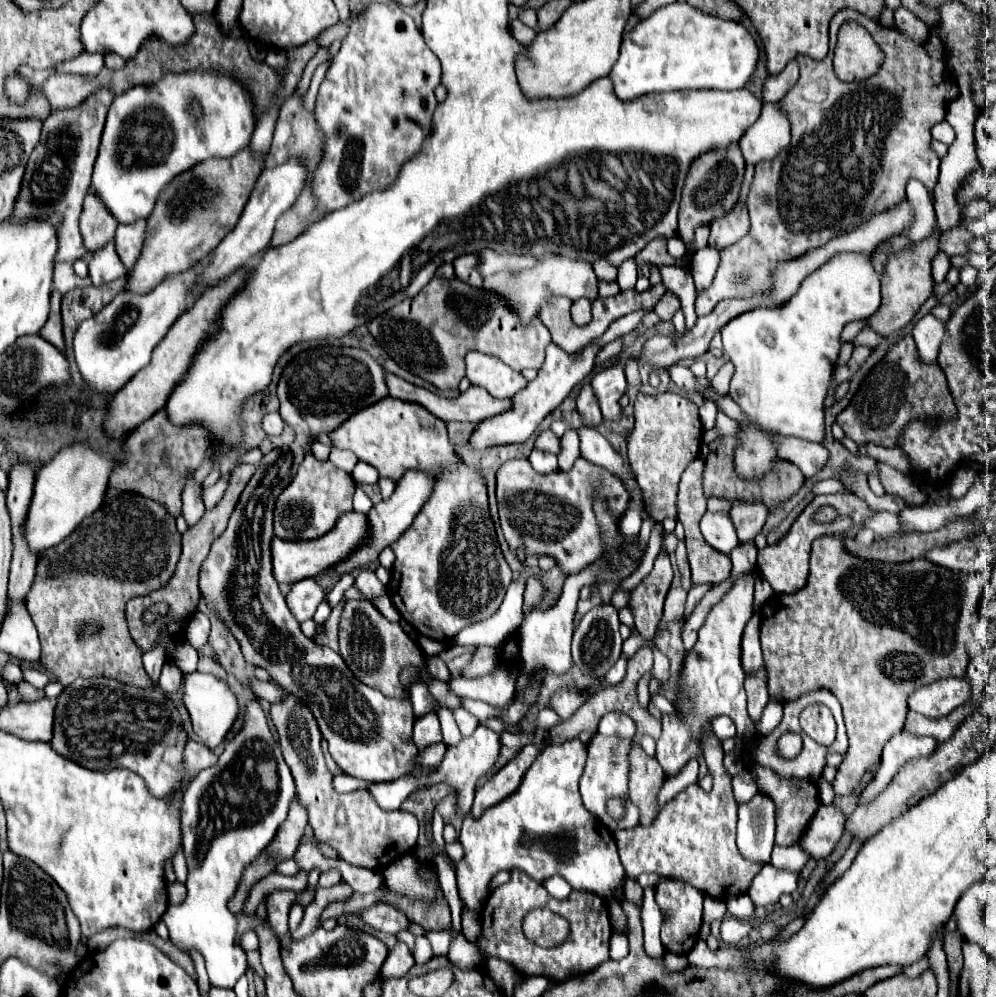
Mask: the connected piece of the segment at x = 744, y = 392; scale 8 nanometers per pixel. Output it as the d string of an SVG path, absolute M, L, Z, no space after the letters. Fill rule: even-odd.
M872 250L870 254L854 254L854 252L842 252L842 254L836 254L832 260L828 260L824 266L820 266L816 272L812 272L804 282L802 282L802 288L784 304L784 308L778 308L778 310L748 310L736 318L732 318L722 330L722 342L724 342L724 350L726 354L730 356L732 364L736 366L736 372L734 372L734 378L730 382L730 396L740 404L740 408L746 412L750 424L744 426L742 424L742 432L738 434L740 438L740 446L736 448L736 472L744 478L744 480L750 480L750 478L758 478L758 476L764 476L772 464L772 460L776 460L776 448L772 444L772 434L784 434L784 436L800 436L802 440L812 440L812 442L822 442L824 440L824 398L826 398L826 392L828 392L828 386L830 386L830 380L832 380L832 372L834 372L834 362L838 358L838 338L840 338L840 332L842 328L848 324L848 322L854 322L854 320L864 320L868 316L872 316L878 306L880 306L880 276L878 272L874 270L874 254L876 250Z

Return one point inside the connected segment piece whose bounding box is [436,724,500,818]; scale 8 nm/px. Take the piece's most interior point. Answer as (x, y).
(472, 756)

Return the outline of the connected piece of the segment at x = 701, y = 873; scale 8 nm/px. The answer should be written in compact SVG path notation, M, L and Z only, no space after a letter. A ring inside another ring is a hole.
M710 724L704 726L704 758L708 760L708 770L714 776L714 788L710 792L704 792L698 784L688 786L686 790L682 790L678 796L674 796L660 812L660 816L656 818L656 824L644 828L644 826L634 826L628 830L618 830L614 832L614 840L618 846L618 854L620 854L620 862L626 870L626 876L630 880L636 880L642 872L656 872L660 876L678 876L686 882L690 882L694 888L698 888L702 894L714 896L718 900L728 900L734 896L740 896L748 890L748 884L752 882L752 876L756 876L760 864L758 862L750 862L744 860L738 854L738 846L736 846L736 822L738 822L738 806L734 802L734 794L732 794L732 778L724 772L724 752L722 752L722 744L716 738L716 734L712 732Z

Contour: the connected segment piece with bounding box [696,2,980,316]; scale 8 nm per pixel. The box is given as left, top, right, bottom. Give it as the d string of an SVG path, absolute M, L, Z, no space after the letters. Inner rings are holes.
M946 2L938 8L938 24L930 28L924 42L908 38L898 28L884 28L878 22L860 16L856 10L840 10L832 18L828 56L824 60L798 56L796 62L800 64L800 80L784 96L784 100L780 100L780 104L788 108L788 118L792 120L792 142L788 148L784 148L784 152L780 152L780 156L776 156L776 160L756 166L756 176L748 196L752 228L748 236L720 252L722 262L714 278L714 286L696 298L698 316L710 314L716 308L716 304L726 298L756 298L766 294L772 288L772 274L778 262L796 260L810 250L824 246L828 240L858 228L874 214L898 206L904 198L904 184L910 178L920 180L932 192L938 182L940 158L930 148L930 128L936 122L944 120L946 106L960 94L956 72L966 70L968 74L976 76L976 72L972 72L972 66L980 64L978 60L968 60L964 10L958 10L958 2ZM848 20L856 20L858 24L866 26L870 36L878 38L878 46L886 54L884 68L880 68L876 76L870 76L864 82L842 82L832 68L836 34L838 28ZM744 274L746 286L736 284L736 280Z

